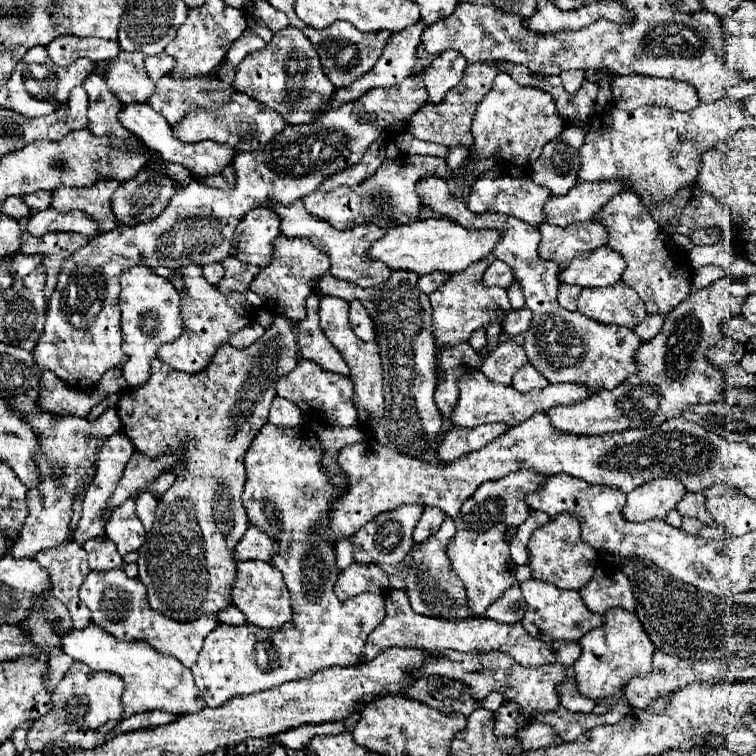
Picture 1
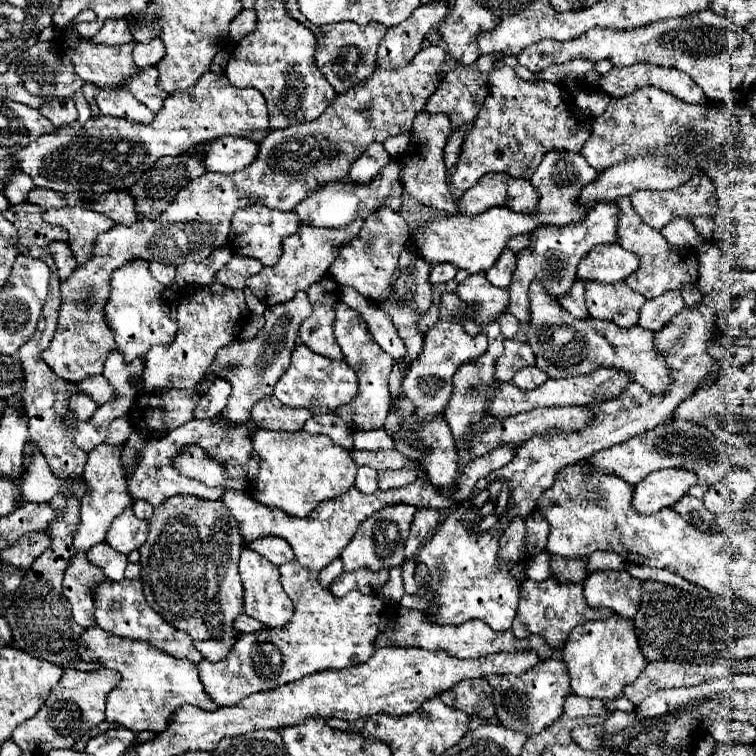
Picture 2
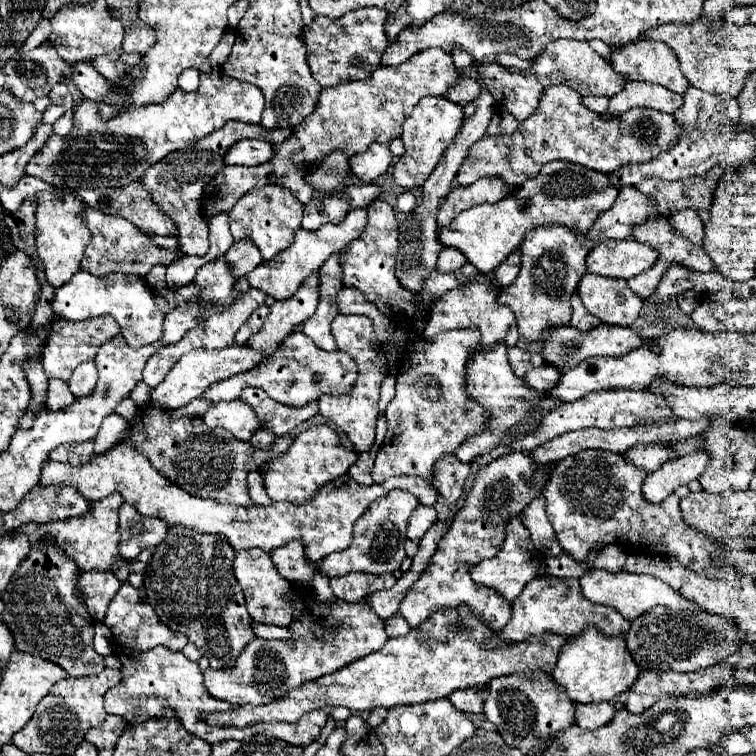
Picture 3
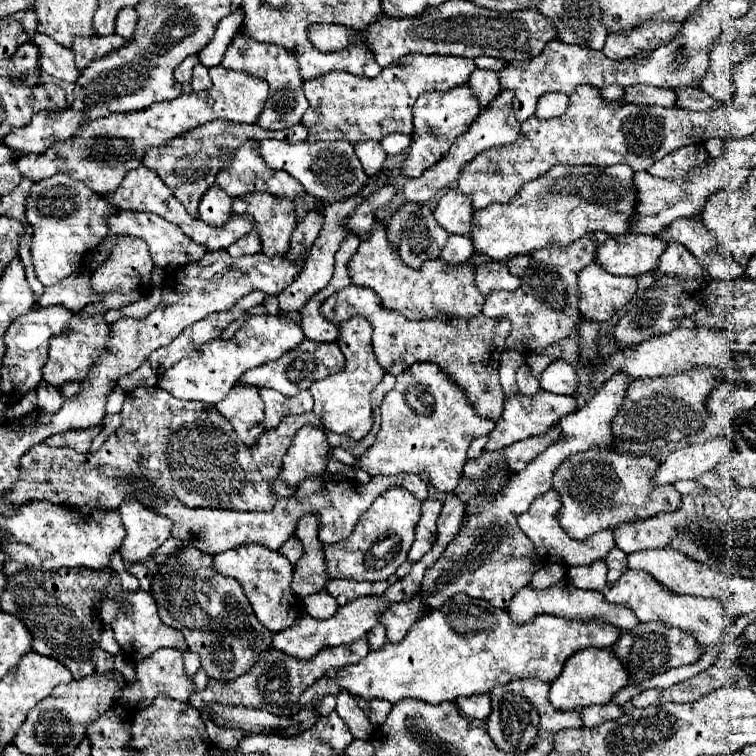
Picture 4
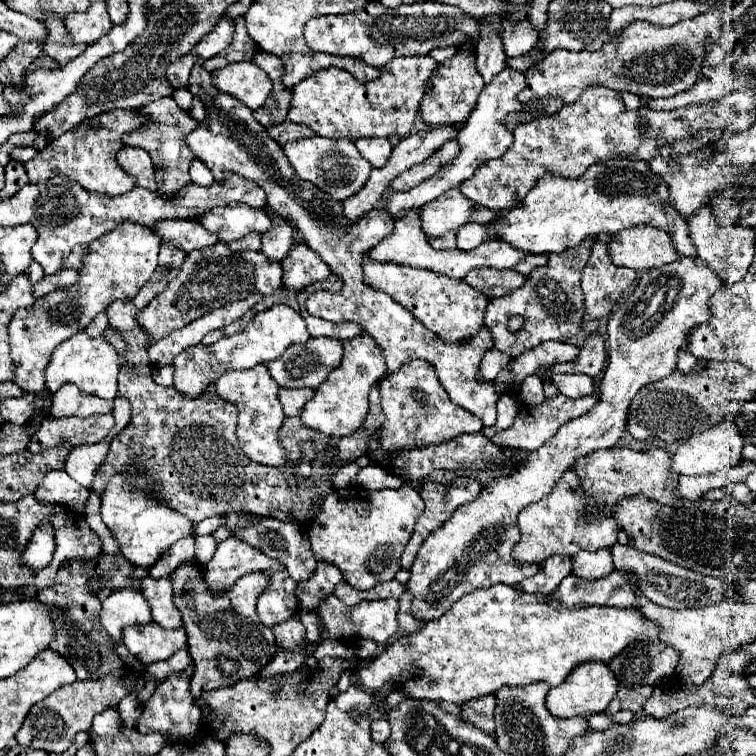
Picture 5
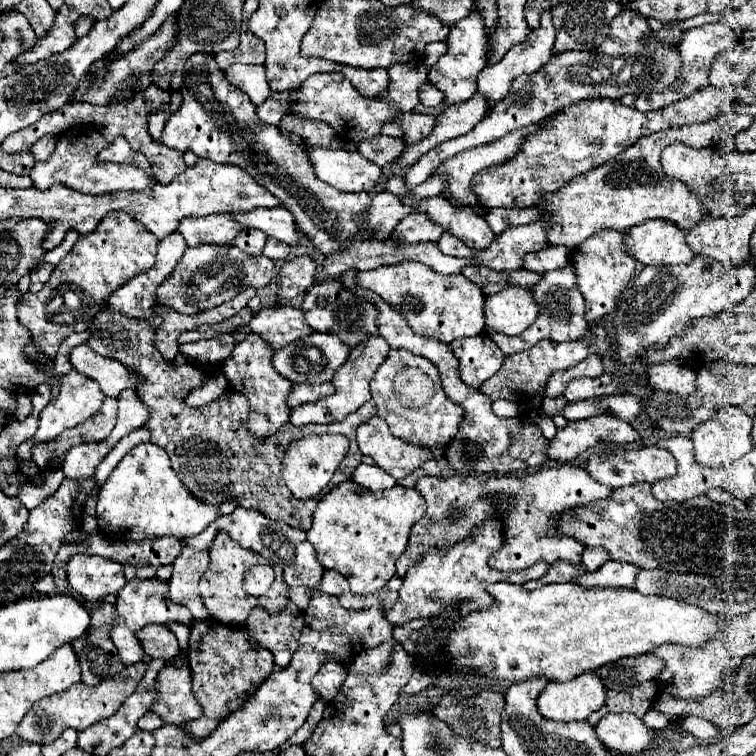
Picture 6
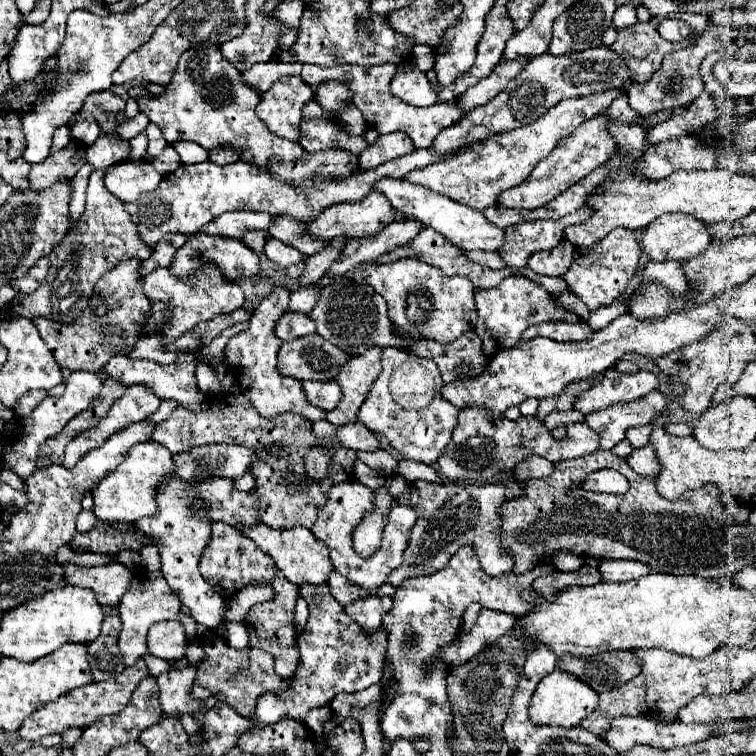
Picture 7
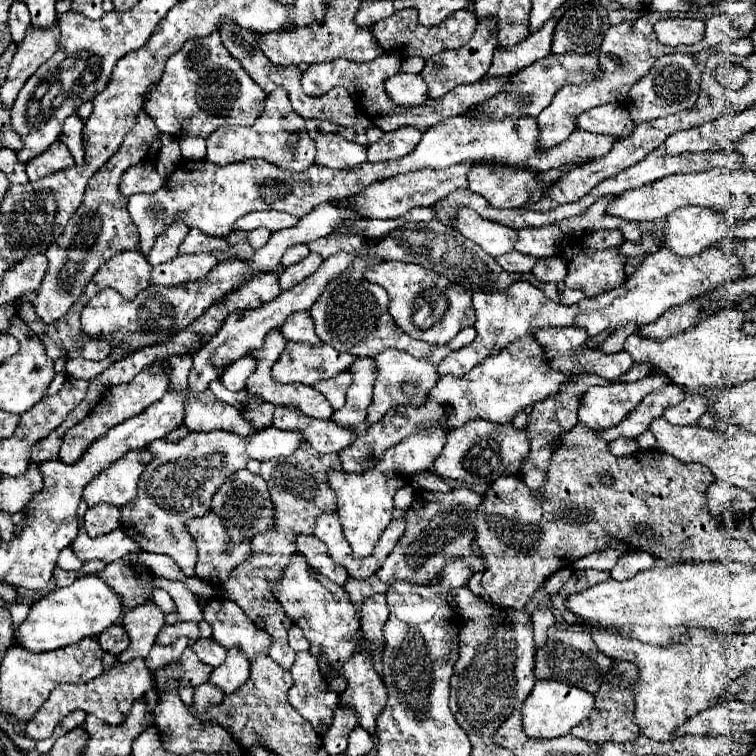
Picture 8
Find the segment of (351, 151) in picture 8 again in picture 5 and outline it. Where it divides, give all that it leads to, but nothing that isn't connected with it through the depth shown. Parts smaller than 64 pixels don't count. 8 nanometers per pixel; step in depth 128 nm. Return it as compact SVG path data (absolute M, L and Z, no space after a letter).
M202 66L192 68L188 90L194 96L200 96L208 110L206 120L202 120L200 126L186 136L186 144L196 154L196 158L210 168L216 180L224 180L228 172L236 172L242 178L256 182L266 192L268 206L282 218L294 222L294 226L298 226L298 230L302 232L304 242L330 266L332 272L342 276L344 280L342 290L336 294L334 292L312 294L306 302L308 312L334 324L340 322L360 324L362 330L366 330L382 348L388 374L398 372L402 364L412 358L430 362L438 372L440 384L450 394L450 400L466 408L468 412L476 414L484 422L484 426L494 426L496 402L500 397L496 392L496 384L494 382L484 384L484 380L476 380L476 368L480 366L484 352L488 352L488 348L494 346L488 328L482 328L480 332L476 332L476 336L472 336L472 340L466 340L464 344L446 344L432 330L424 328L424 324L420 324L404 306L396 304L388 294L374 290L362 282L362 254L392 232L394 222L390 212L374 208L352 228L346 228L342 204L332 196L324 194L322 190L318 190L316 186L312 186L310 182L300 180L292 172L292 166L282 154L278 142L274 142L268 136L268 130L254 120L252 112L248 112L244 104L240 104L236 98L224 92L218 92L206 68Z

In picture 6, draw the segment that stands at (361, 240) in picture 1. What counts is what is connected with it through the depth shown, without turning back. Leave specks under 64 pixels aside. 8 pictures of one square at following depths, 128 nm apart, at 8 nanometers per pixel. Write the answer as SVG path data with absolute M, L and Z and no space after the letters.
M402 262L380 266L376 270L358 272L356 282L390 302L410 324L416 334L450 344L456 338L478 336L484 330L484 294L462 274L444 276L418 262Z

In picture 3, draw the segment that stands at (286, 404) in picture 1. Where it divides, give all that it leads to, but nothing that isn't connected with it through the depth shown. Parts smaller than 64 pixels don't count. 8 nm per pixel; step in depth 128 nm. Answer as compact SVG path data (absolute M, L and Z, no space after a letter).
M244 388L240 398L252 406L260 426L278 436L288 434L300 422L306 422L318 414L318 402L310 402L302 408L290 408L268 398L262 388Z

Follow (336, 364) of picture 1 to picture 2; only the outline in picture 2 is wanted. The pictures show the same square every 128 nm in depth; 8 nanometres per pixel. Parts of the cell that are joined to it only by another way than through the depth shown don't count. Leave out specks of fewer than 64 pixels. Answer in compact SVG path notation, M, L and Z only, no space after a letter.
M324 276L320 282L308 288L308 298L314 308L312 316L306 318L300 326L300 340L312 352L330 358L342 360L340 346L334 340L332 324L334 324L334 304L340 300L340 286L332 276Z

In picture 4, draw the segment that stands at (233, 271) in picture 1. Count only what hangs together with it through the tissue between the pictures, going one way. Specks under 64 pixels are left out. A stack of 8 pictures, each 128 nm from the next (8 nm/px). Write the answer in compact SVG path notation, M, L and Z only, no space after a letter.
M254 230L248 232L246 236L242 236L240 240L236 240L228 248L230 256L246 256L246 254L260 254L260 252L262 252L262 248L260 248L260 236Z

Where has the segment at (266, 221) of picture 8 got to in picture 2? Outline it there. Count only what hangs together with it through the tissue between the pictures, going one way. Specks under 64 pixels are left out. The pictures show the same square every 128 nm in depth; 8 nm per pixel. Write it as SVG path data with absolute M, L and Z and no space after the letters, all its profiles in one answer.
M78 206L48 210L44 212L44 222L62 226L70 232L70 244L80 264L84 264L90 258L96 236L100 232L108 232L114 226L114 222L108 220L104 214L92 212L88 208L78 208Z

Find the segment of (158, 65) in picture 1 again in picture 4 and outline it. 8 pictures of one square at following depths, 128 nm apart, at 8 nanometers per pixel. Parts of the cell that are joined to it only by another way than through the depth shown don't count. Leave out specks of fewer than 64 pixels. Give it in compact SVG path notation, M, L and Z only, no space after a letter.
M122 8L118 14L118 20L116 20L116 34L126 38L126 40L132 40L134 32L136 32L136 24L138 24L136 10L134 8Z

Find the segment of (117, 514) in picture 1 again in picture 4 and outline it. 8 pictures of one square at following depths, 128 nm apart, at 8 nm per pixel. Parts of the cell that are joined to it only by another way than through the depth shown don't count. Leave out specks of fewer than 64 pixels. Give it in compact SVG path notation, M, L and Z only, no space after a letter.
M126 500L118 510L126 528L124 546L120 548L124 562L132 564L150 558L150 554L170 538L172 522L144 508L138 500Z

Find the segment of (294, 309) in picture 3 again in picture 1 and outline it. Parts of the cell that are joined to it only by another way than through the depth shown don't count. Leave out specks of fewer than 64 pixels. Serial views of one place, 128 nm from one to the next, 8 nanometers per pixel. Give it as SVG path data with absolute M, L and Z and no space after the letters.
M276 314L274 326L266 330L258 342L244 350L228 344L220 346L212 364L204 368L204 372L188 376L184 372L172 372L172 368L164 364L160 364L162 368L154 368L152 360L148 382L120 394L116 412L122 420L122 432L130 438L136 452L144 456L162 456L182 450L182 460L174 464L178 482L162 496L162 500L158 500L154 526L146 534L146 542L138 552L140 580L148 590L148 602L154 610L174 620L188 622L188 616L216 614L230 604L230 586L236 578L236 562L232 554L248 528L248 518L240 498L246 480L244 454L256 438L256 432L260 432L268 420L268 408L276 396L278 378L290 374L296 362L298 350L290 322L286 316Z

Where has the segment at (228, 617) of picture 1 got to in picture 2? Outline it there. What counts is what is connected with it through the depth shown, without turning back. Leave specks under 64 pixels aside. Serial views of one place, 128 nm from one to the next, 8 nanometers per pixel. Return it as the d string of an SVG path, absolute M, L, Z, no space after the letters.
M240 614L240 616L234 620L234 628L236 628L236 632L258 632L258 630L262 630L264 626L262 626L258 620L252 620L250 616Z

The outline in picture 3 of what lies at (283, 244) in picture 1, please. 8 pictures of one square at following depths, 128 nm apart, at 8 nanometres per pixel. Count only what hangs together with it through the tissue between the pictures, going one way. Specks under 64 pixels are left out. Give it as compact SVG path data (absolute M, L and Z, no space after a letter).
M356 208L356 210L348 212L344 222L340 222L340 224L324 224L318 230L298 228L294 232L292 244L286 250L282 250L276 258L260 264L258 268L254 268L248 274L250 286L262 290L266 296L272 296L274 300L292 298L294 292L302 286L304 278L308 278L312 272L316 272L322 266L322 262L328 260L328 256L344 250L352 240L356 240L356 236L360 236L360 232L364 230L364 224L366 224L366 208Z

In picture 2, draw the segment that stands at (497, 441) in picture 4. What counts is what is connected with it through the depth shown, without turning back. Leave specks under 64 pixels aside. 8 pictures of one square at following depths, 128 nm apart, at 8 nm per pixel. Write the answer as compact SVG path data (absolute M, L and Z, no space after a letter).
M472 324L472 326L474 326L474 330L472 330L474 334L484 332L488 336L488 350L482 356L460 364L460 368L456 370L456 376L452 378L452 396L450 396L448 406L444 410L444 420L452 428L452 434L454 434L454 440L456 440L458 446L462 446L464 436L470 430L470 426L474 422L480 422L480 418L486 416L490 386L498 384L496 378L494 378L494 362L496 362L496 356L500 356L500 352L504 350L504 338L500 334L498 324Z

